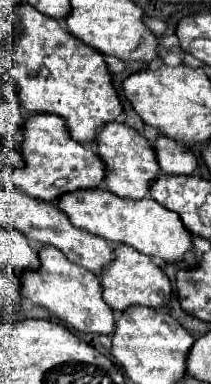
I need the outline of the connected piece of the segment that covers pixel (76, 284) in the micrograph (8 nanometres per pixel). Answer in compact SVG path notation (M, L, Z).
M52 245L40 247L40 269L22 273L22 295L36 305L54 313L60 321L70 325L82 333L98 333L98 335L112 335L114 333L114 309L106 305L102 299L102 283L100 277L66 261L58 249Z

